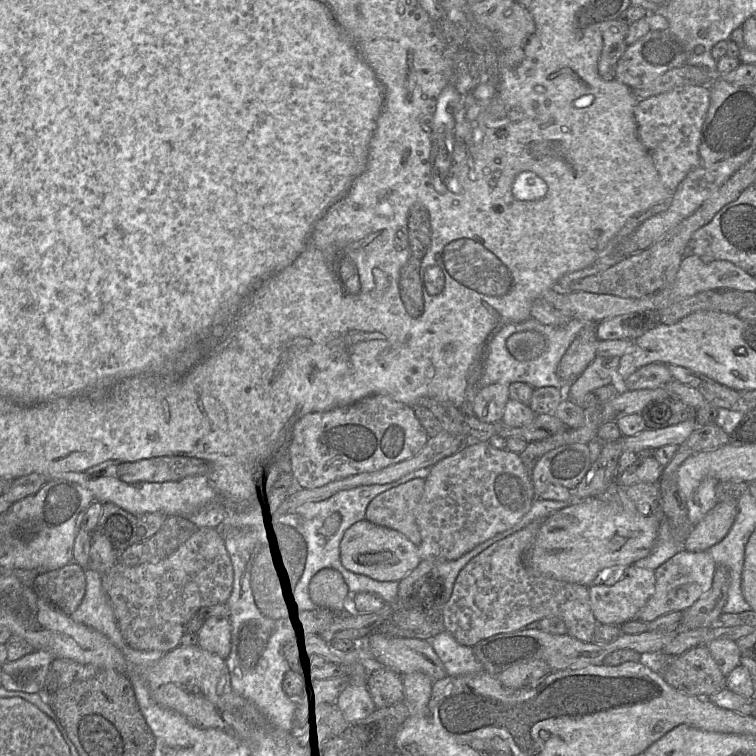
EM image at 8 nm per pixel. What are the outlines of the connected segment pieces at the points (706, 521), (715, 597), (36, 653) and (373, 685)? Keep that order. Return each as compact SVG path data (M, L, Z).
M718 502L697 525L691 528L684 542L684 550L688 552L707 551L719 543L728 534L735 521L736 502Z
M723 565L716 566L710 590L683 612L680 625L685 630L709 628L716 625L727 600L730 581L729 568Z
M34 650L18 660L6 661L2 665L1 686L27 693L42 691L54 659L46 650Z
M386 666L369 673L368 688L376 708L385 708L404 701L402 675Z

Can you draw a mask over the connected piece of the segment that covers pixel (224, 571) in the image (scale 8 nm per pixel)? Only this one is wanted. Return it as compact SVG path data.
M201 527L175 552L157 563L129 567L116 564L102 576L122 636L134 649L170 652L181 645L188 622L203 607L225 604L233 584L233 566L218 528Z

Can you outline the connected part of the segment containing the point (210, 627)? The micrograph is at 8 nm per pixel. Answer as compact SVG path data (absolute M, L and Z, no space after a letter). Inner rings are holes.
M210 617L198 632L198 645L226 659L231 647L231 624L228 618Z

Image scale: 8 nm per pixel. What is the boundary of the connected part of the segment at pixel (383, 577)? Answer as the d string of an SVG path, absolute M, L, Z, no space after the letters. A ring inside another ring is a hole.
M366 519L353 524L340 542L340 561L349 571L382 582L400 582L422 561L417 546L401 532Z

